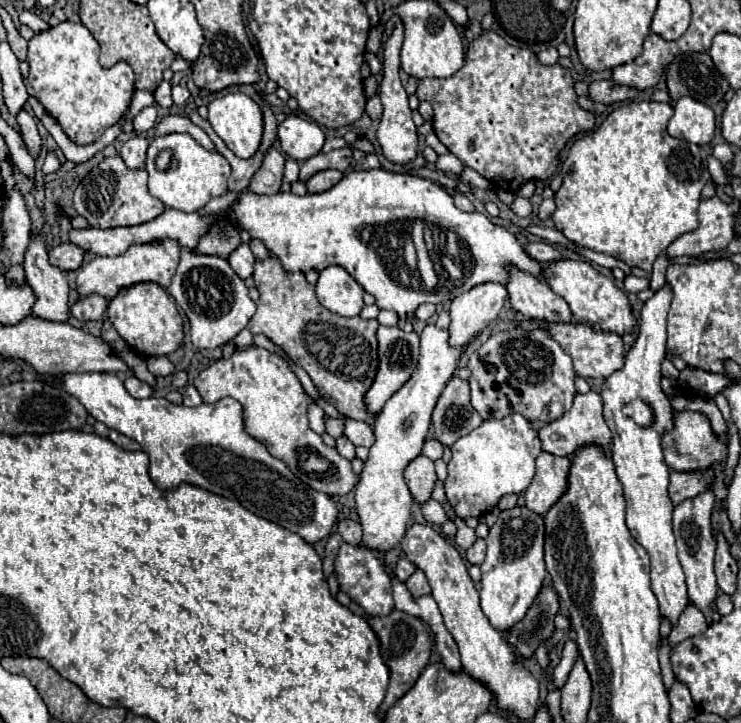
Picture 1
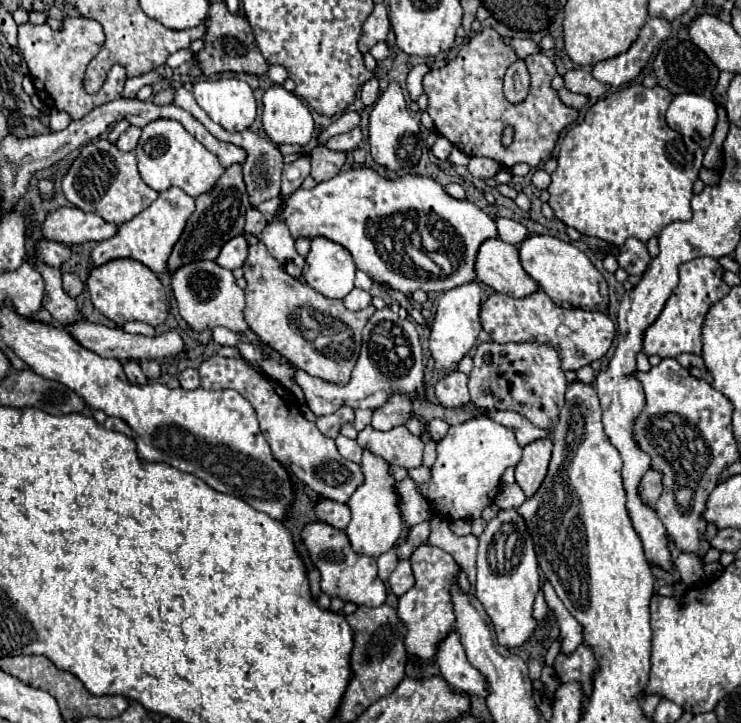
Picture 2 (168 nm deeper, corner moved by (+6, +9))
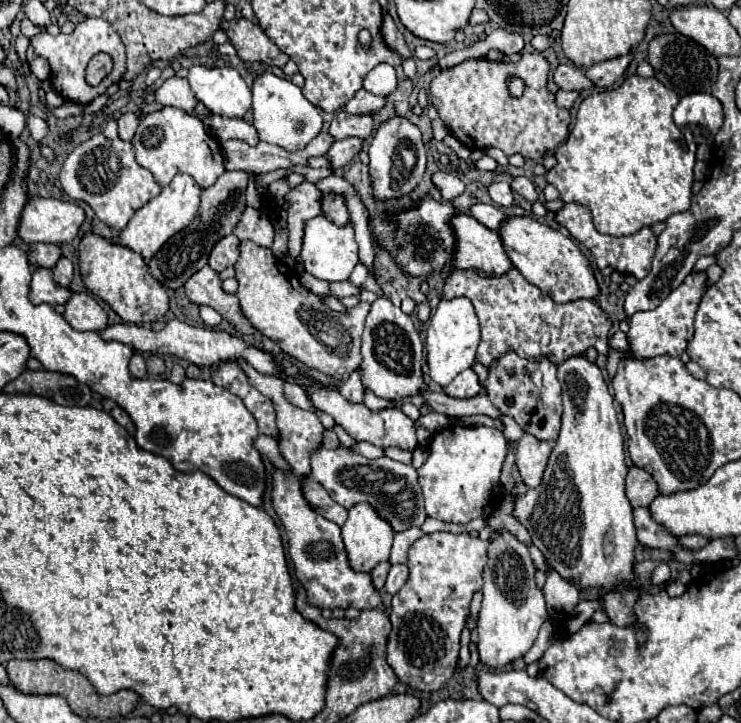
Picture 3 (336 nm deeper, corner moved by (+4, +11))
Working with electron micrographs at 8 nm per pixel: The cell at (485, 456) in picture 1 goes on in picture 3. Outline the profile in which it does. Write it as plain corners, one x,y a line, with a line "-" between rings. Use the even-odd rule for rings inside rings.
450,425
438,433
428,447
428,459
418,469
418,483
426,501
426,515
444,523
470,523
472,519
488,519
502,503
500,471
508,443
496,427

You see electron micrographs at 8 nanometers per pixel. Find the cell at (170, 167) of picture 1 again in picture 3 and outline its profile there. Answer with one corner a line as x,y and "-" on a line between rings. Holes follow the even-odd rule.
162,107
160,111
144,115
132,145
136,149
136,161
154,175
160,187
166,187
176,173
188,173
206,189
226,171
220,141
204,129
204,123
196,115
176,107

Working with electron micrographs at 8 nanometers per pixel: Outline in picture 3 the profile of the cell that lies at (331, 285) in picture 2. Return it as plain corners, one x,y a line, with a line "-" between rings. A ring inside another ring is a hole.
326,215
312,217
304,223
302,239
302,263
310,275
324,281
346,281
358,263
358,245
354,241
354,227
346,223
344,227
330,221

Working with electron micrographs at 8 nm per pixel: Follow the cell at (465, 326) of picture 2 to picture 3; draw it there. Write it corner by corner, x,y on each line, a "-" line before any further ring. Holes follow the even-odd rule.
458,297
454,301
440,301
426,329
426,357
432,381
436,381
440,387
446,387
458,373
472,367
472,363
476,361
478,341
480,341
480,325
472,303
466,297

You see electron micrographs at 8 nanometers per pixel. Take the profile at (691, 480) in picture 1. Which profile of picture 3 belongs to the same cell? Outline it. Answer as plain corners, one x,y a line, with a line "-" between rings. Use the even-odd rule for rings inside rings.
630,467
626,475
626,497
632,507
646,507
658,495
658,485
644,469

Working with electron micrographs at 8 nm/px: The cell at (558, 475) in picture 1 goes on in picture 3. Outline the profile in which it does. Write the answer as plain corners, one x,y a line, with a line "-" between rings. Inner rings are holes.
528,433
522,435
522,439
516,445
516,467
526,487
540,485
550,451
552,451
552,443
538,441
536,437
530,437

